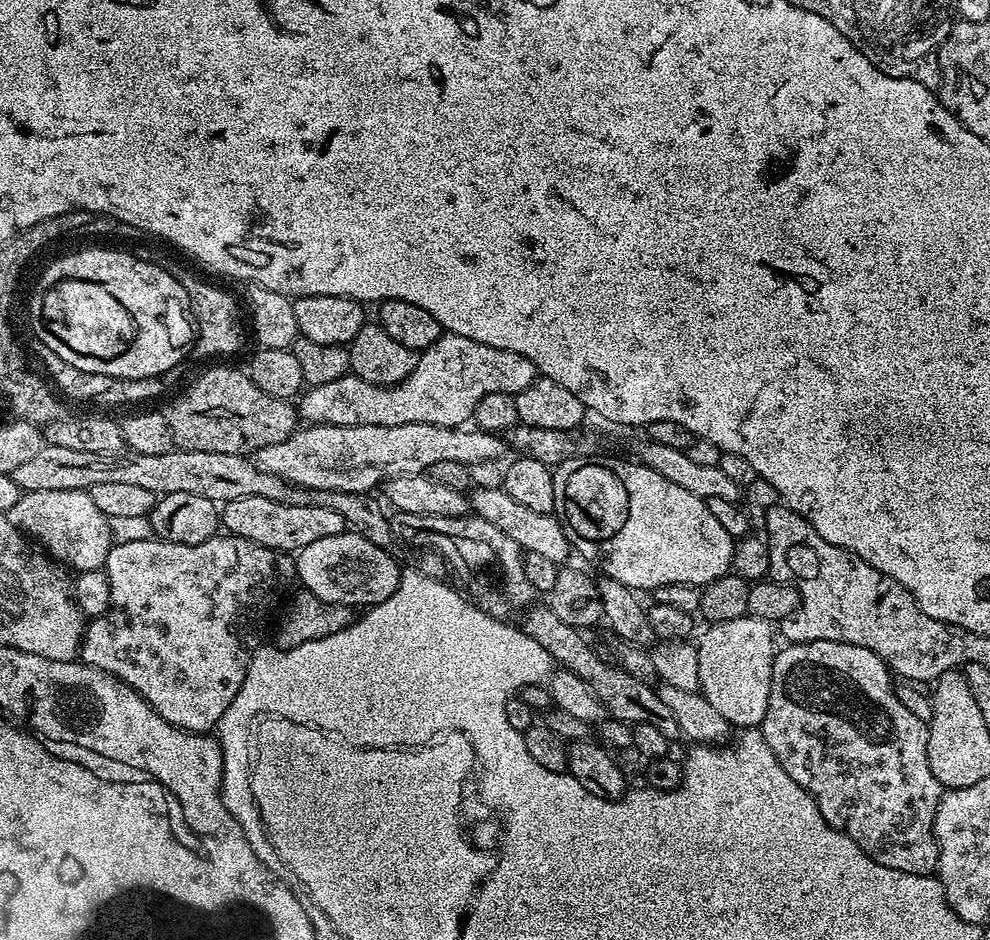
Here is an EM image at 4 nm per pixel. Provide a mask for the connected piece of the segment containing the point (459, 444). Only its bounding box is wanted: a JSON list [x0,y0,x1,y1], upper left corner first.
[254,424,506,494]

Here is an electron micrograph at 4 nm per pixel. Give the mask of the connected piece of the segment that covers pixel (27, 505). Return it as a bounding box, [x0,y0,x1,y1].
[6,488,114,572]

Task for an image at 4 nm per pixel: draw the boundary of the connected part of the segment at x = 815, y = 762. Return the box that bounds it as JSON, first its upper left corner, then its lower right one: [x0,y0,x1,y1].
[762,640,945,876]

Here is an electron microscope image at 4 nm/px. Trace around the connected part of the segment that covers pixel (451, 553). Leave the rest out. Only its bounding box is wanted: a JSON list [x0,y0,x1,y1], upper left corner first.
[422,514,534,617]

